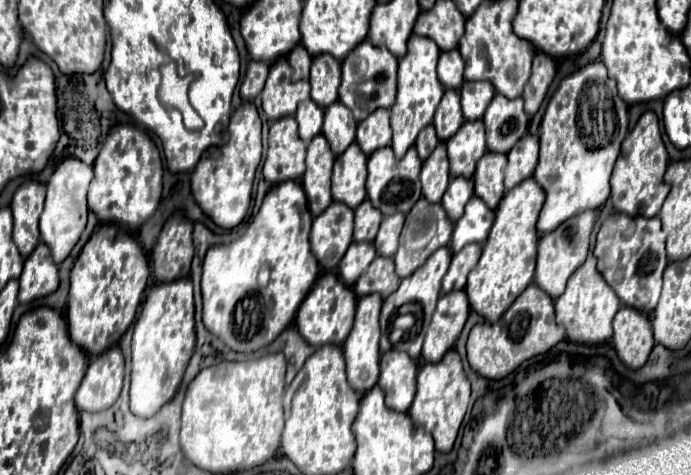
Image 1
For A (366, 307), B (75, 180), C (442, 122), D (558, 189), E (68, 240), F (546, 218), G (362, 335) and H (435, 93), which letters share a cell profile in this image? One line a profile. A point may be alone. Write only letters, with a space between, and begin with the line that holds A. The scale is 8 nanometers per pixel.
A G
B E
C
D F
H

